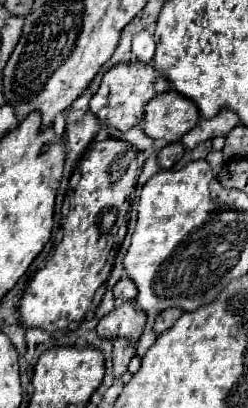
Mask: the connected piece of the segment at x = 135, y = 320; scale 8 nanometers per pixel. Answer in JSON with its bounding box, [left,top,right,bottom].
[97,301,147,341]

